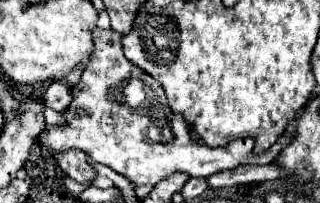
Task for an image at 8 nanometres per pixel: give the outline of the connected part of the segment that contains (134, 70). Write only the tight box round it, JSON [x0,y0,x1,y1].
[36,30,296,184]

